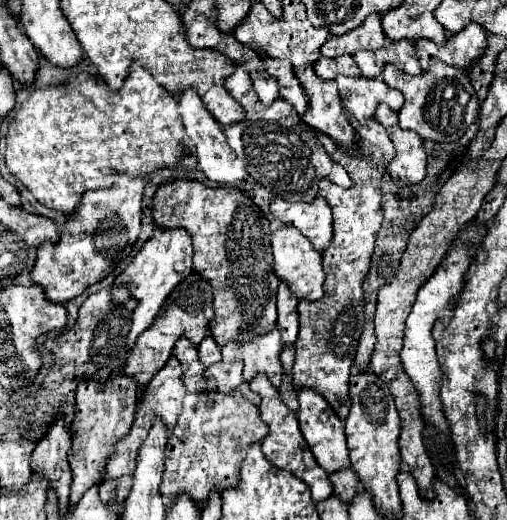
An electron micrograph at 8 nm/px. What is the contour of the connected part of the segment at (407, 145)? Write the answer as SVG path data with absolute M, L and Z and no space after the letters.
M379 104L375 118L383 124L389 138L395 144L395 156L387 164L387 172L399 184L417 184L425 176L425 150L419 134L403 130L395 118L395 112L389 106Z

